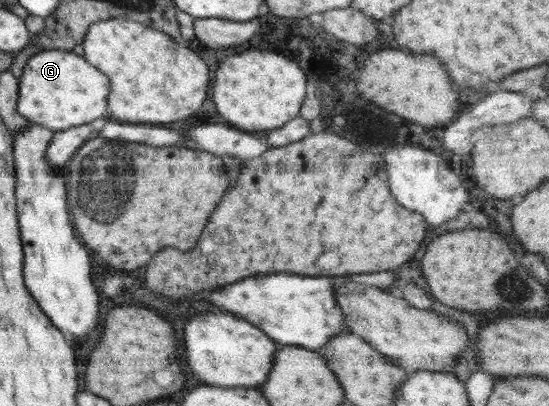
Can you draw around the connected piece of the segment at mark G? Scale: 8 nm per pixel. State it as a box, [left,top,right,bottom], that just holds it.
[17,50,110,133]

